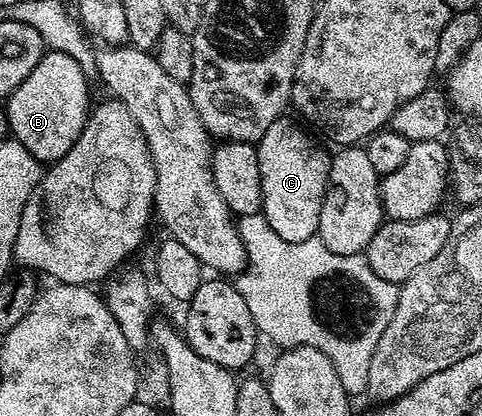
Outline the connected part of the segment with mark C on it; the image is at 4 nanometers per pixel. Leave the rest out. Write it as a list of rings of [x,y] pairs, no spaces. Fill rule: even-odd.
[[[282,119],[271,123],[263,139],[256,142],[263,191],[261,212],[267,223],[271,223],[275,235],[287,239],[287,243],[303,243],[303,239],[317,236],[331,157],[296,125],[296,120],[293,121]]]

